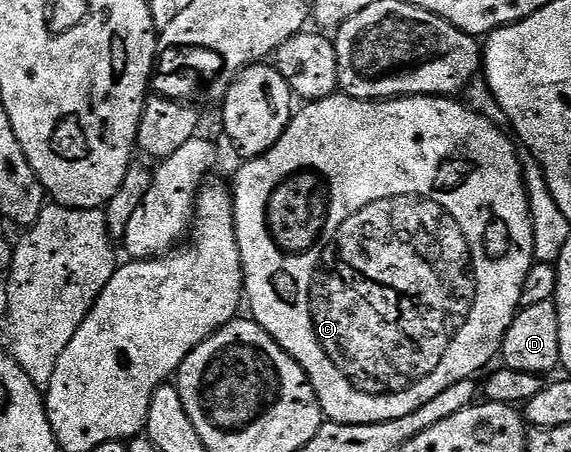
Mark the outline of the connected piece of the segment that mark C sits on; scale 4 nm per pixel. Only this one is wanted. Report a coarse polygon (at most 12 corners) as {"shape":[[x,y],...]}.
{"shape":[[454,97],[303,104],[234,173],[253,320],[322,416],[499,356],[515,142]]}

